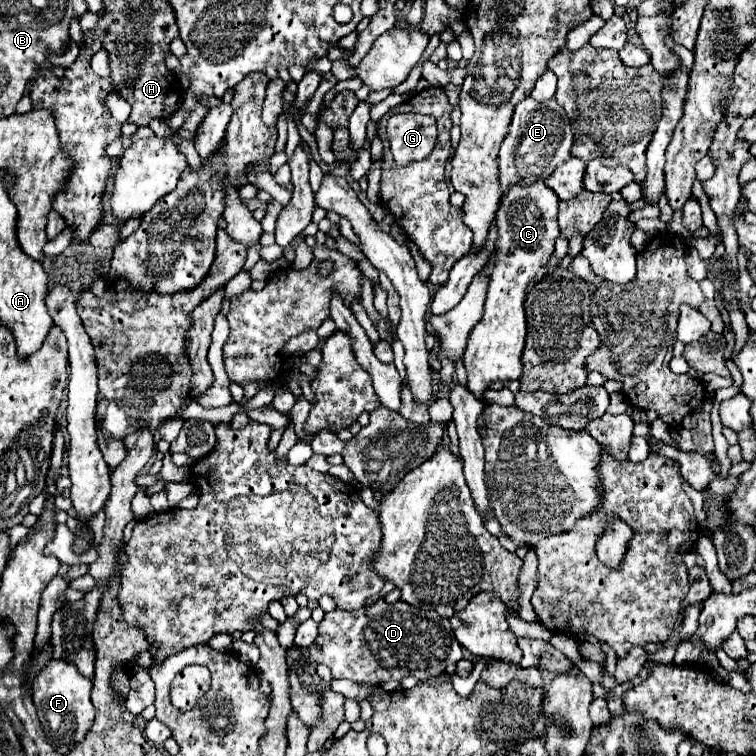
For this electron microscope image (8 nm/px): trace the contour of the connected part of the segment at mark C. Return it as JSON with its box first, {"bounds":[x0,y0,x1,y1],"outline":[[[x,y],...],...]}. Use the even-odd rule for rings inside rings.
{"bounds":[463,182,559,400],"outline":[[[535,182],[531,186],[521,186],[521,184],[513,184],[509,186],[507,194],[501,198],[499,210],[497,210],[497,240],[495,240],[495,268],[491,272],[491,282],[489,282],[489,290],[487,290],[487,300],[485,300],[485,312],[481,318],[481,324],[477,324],[477,328],[473,328],[473,332],[469,334],[469,344],[463,356],[463,364],[467,370],[467,388],[473,388],[473,394],[481,400],[483,392],[487,390],[487,384],[491,384],[493,380],[517,380],[521,376],[523,364],[521,364],[521,352],[525,346],[525,332],[527,332],[527,324],[525,324],[525,290],[529,286],[529,282],[535,278],[535,274],[539,272],[541,266],[545,266],[555,250],[555,240],[559,236],[559,228],[557,228],[557,206],[559,206],[559,198],[557,194],[545,186],[545,182]]]}

